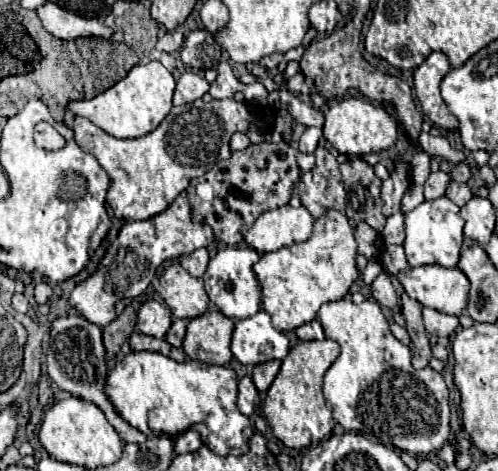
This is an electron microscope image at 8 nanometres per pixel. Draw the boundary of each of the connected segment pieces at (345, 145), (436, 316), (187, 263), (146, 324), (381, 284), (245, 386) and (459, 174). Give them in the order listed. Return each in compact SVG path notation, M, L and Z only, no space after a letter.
M348 98L338 102L326 112L324 122L324 138L330 142L330 146L346 156L362 156L370 152L382 152L396 144L396 132L398 124L396 120L380 106L370 104L368 100Z
M424 308L422 310L422 316L424 316L424 326L426 326L426 332L430 336L436 336L436 338L448 338L456 332L458 328L458 316L448 316L448 314L442 314L438 310L432 310L432 308Z
M198 248L198 250L194 250L194 252L190 252L190 254L184 254L184 256L178 258L180 266L182 266L184 270L188 270L194 278L202 278L202 274L206 272L208 260L210 260L210 258L208 258L208 250L206 250L206 248Z
M148 300L142 304L142 308L138 312L138 322L136 322L136 328L142 334L154 336L154 338L164 338L170 324L172 324L172 314L170 314L168 306L160 304L156 300Z
M382 270L382 272L378 274L378 278L372 282L372 296L376 298L376 302L378 302L380 306L396 308L396 304L398 304L398 294L396 294L396 290L394 290L394 286L392 286L390 276L388 276L384 270Z
M242 378L240 384L238 384L238 408L242 414L246 416L252 416L254 410L260 406L260 396L258 396L258 390L252 382L252 378Z
M462 162L462 164L456 164L456 166L452 168L450 176L452 176L454 182L468 182L468 180L470 180L470 168L468 168L464 162Z

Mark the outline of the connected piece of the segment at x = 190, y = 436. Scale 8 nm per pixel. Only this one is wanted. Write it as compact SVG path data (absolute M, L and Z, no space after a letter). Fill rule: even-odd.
M186 430L174 440L174 452L176 454L186 454L186 452L196 452L202 446L200 434L194 430Z

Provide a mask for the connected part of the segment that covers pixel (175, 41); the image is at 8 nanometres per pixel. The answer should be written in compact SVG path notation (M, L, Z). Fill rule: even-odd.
M172 30L172 32L166 32L166 34L158 40L156 48L158 48L158 50L164 50L164 52L176 52L176 50L182 48L182 44L184 44L184 36L182 36L178 30Z

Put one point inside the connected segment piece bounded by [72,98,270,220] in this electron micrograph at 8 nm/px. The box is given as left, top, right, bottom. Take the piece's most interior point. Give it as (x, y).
(147, 173)

